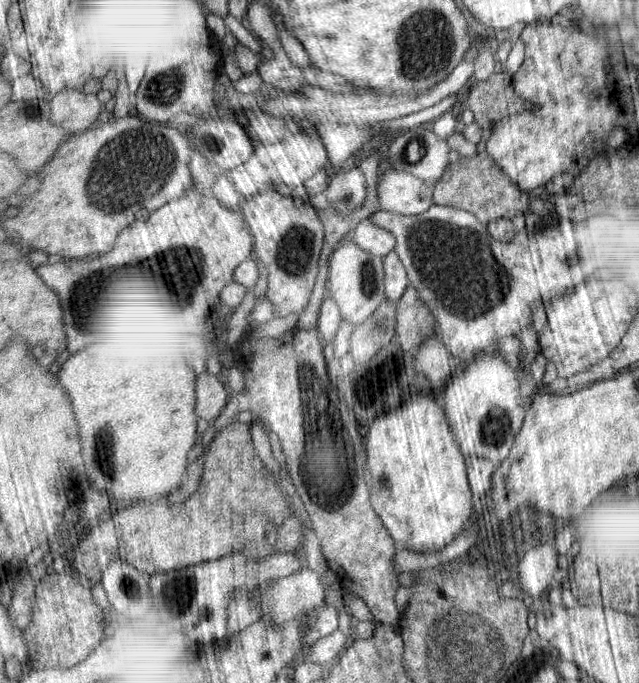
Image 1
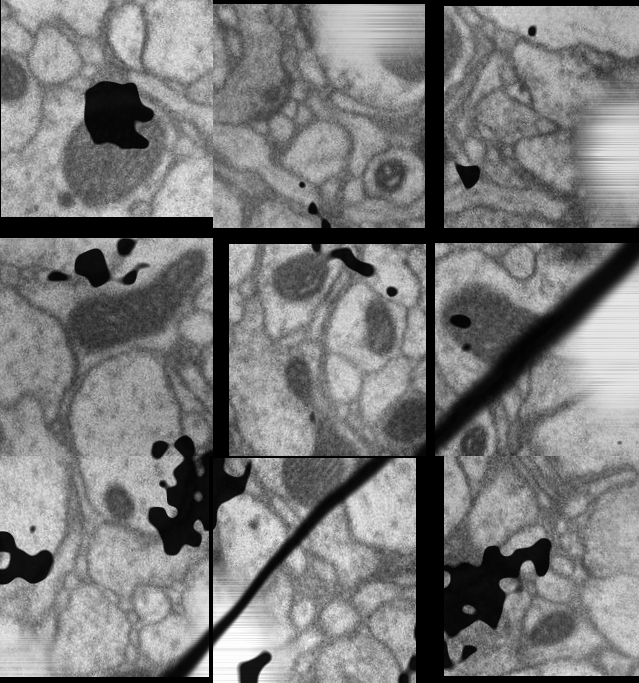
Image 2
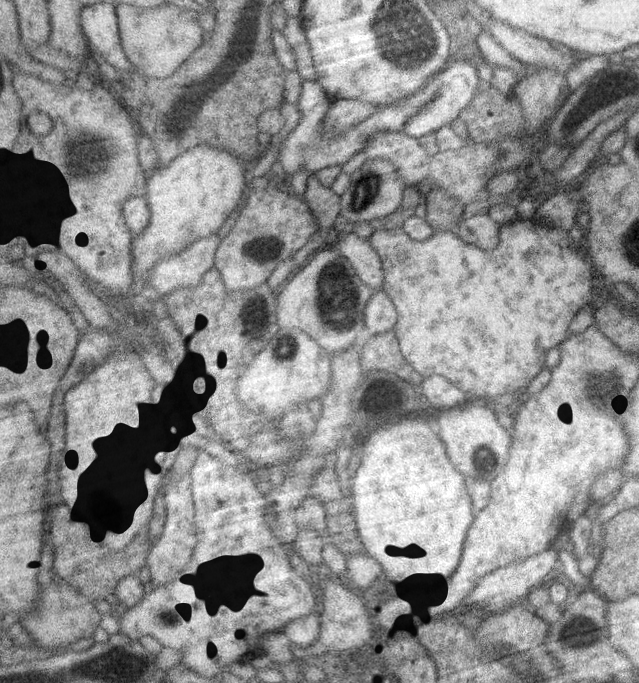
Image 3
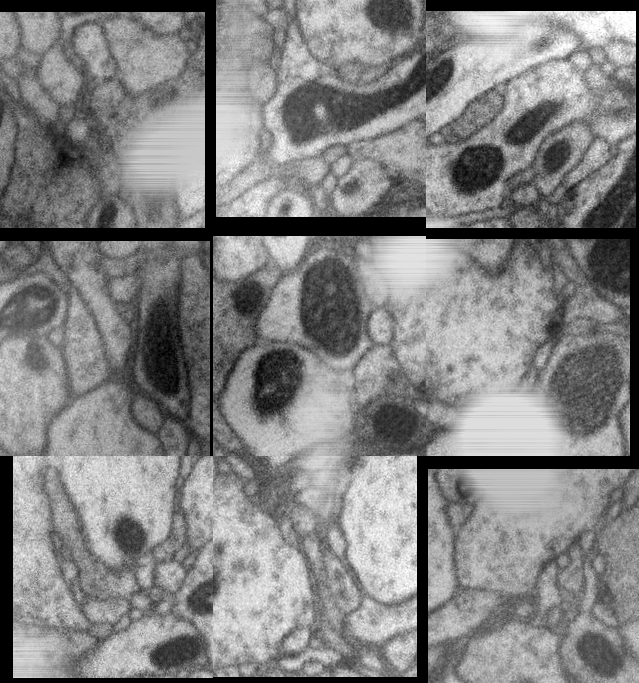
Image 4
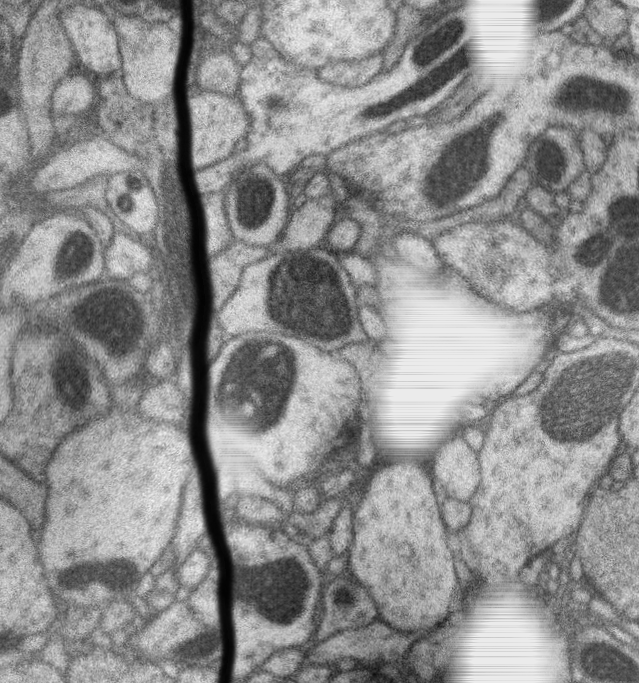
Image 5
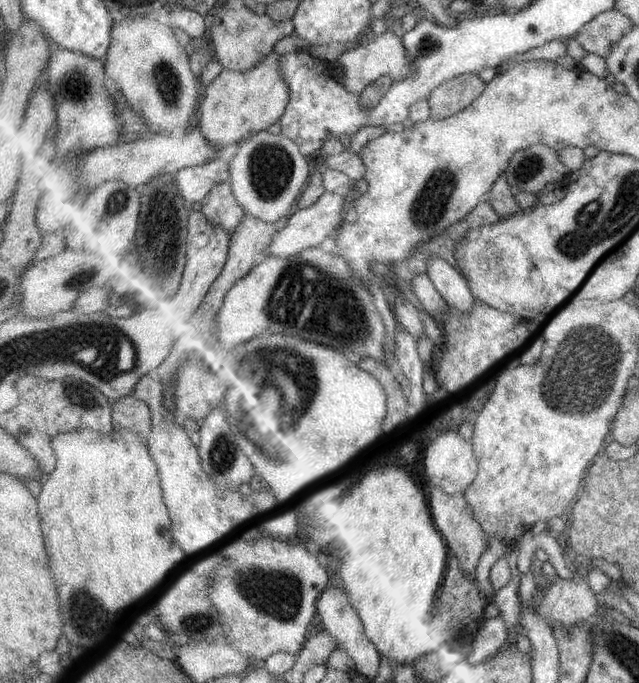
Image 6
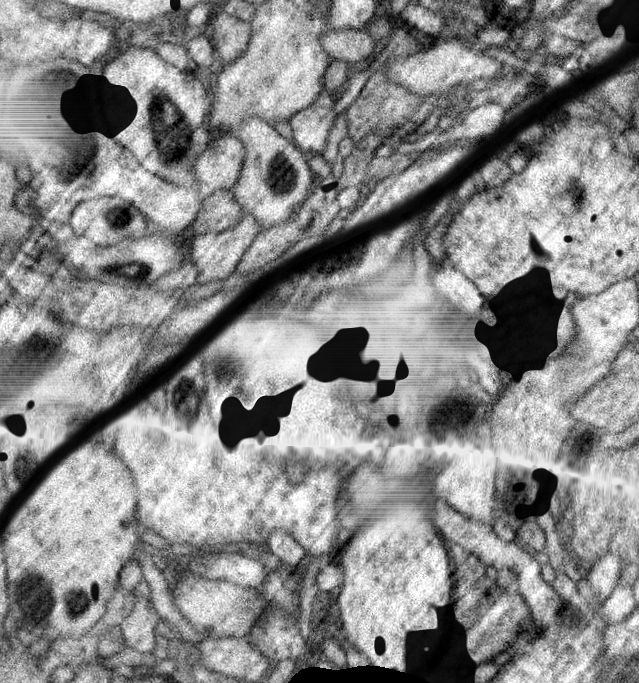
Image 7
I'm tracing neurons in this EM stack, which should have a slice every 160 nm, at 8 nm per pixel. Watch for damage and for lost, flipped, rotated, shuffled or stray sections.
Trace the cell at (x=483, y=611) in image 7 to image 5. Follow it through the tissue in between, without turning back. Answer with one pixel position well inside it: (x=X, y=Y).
(x=430, y=657)

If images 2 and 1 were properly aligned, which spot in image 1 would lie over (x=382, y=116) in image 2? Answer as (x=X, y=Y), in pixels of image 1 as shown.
(x=388, y=113)

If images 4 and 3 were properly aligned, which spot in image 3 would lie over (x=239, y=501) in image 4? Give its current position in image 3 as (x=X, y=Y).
(x=234, y=504)

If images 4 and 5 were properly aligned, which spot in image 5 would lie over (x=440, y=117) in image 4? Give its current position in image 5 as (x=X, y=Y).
(x=436, y=102)

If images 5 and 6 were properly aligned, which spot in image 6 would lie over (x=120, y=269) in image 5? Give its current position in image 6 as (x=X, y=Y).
(x=106, y=304)

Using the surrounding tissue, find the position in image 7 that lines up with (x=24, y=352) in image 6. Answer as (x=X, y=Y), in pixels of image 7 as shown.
(x=13, y=361)

